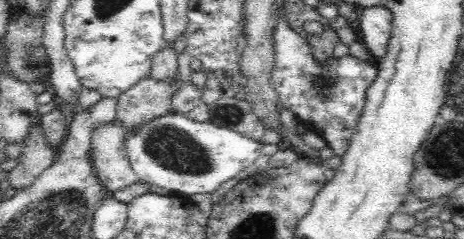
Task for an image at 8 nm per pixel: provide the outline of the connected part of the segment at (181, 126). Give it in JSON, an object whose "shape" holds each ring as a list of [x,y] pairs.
{"shape":[[[184,114],[156,118],[124,141],[134,173],[142,182],[165,188],[170,194],[210,194],[263,155],[263,144],[238,131],[212,122],[194,122]]]}

